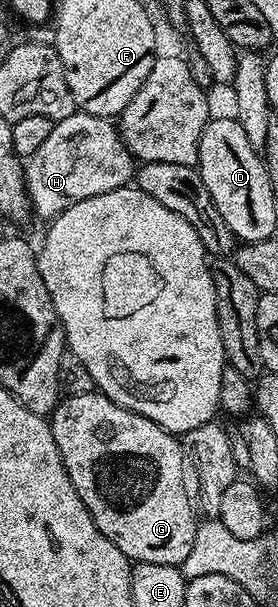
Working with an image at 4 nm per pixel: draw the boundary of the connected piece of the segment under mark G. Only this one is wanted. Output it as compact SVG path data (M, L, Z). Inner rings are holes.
M96 390L82 395L65 395L52 413L51 426L67 477L71 477L75 493L79 493L83 505L87 505L103 537L111 540L134 564L180 567L187 553L191 553L199 522L189 504L180 438L155 425L155 421L120 407Z

